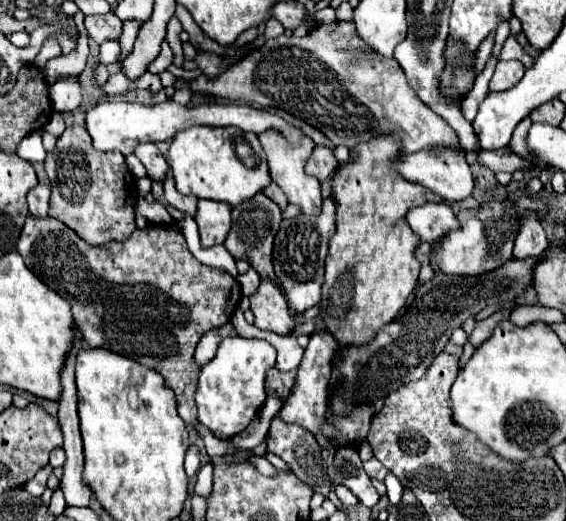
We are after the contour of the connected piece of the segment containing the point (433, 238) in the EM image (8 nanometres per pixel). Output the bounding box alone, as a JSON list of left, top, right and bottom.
[408,202,460,244]

